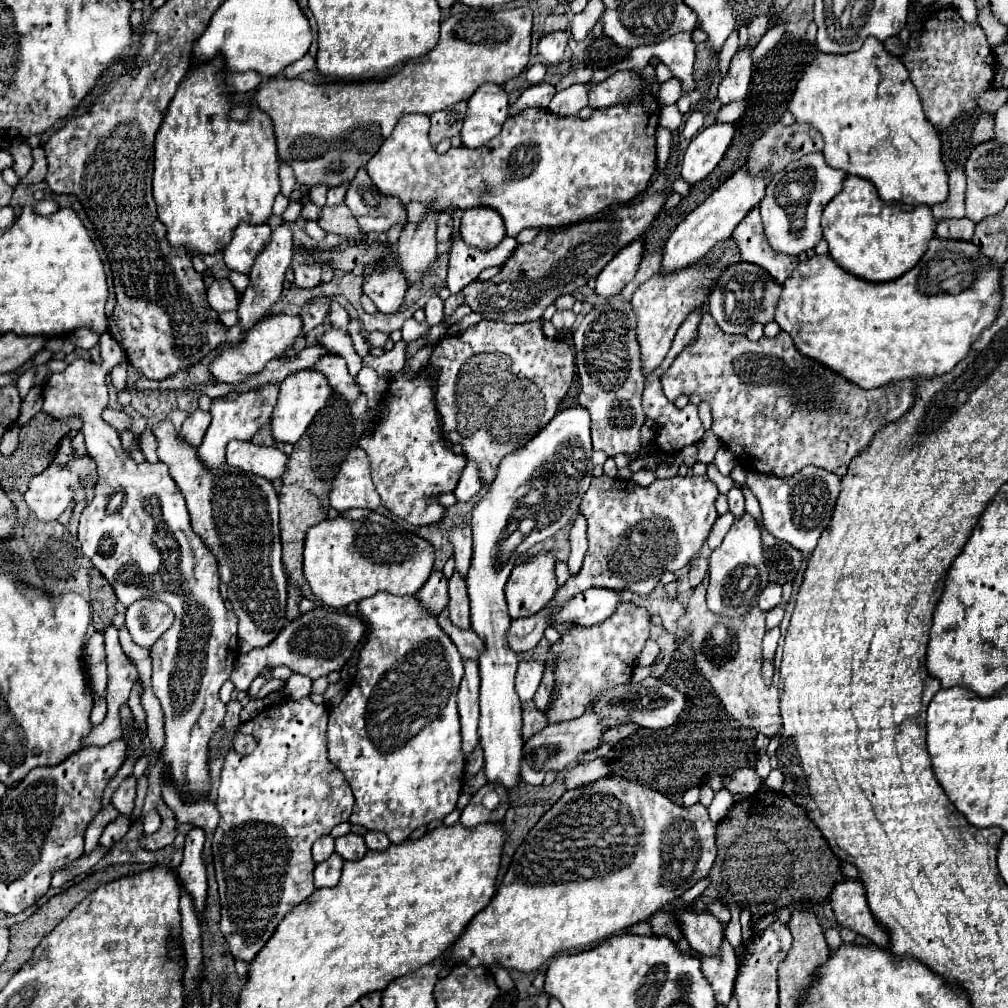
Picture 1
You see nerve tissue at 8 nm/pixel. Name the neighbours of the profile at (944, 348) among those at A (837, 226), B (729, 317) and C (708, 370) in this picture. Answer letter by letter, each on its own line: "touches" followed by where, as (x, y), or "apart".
A: touches (878, 282)
B: touches (776, 302)
C: touches (838, 372)

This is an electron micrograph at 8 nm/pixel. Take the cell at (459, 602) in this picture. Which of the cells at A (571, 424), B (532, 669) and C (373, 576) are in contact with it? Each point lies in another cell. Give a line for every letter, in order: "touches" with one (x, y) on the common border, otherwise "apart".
A: touches (468, 602)
B: apart
C: apart

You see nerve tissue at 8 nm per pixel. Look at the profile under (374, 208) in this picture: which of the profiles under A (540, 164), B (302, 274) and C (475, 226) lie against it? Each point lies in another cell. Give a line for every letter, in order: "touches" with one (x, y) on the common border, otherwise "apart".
A: touches (380, 190)
B: apart
C: apart

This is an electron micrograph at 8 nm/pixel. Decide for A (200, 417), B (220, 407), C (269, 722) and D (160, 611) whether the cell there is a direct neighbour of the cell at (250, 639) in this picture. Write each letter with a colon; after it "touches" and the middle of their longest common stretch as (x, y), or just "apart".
A: touches (186, 440)
B: touches (204, 464)
C: apart
D: apart

